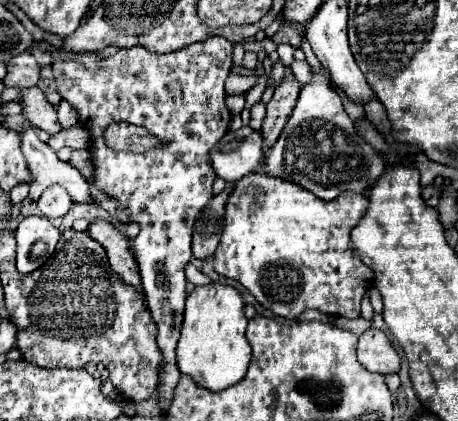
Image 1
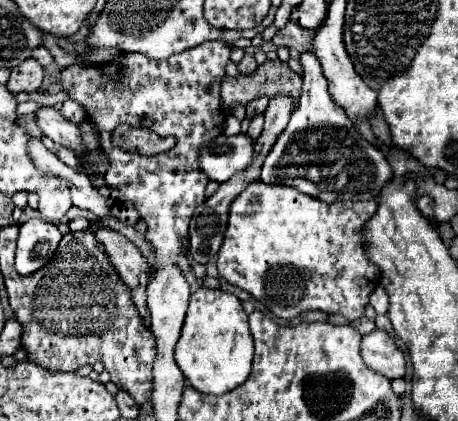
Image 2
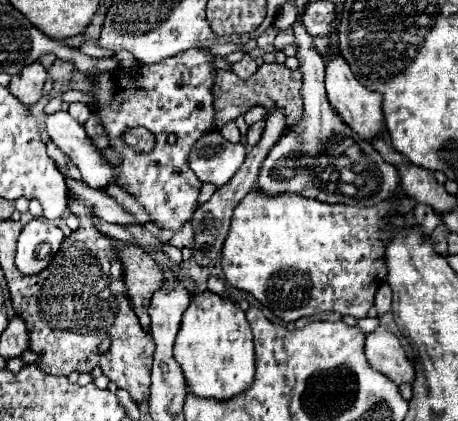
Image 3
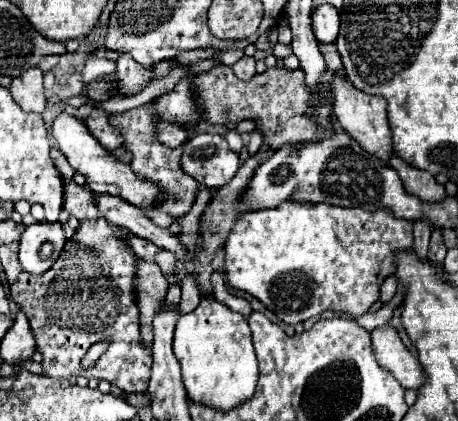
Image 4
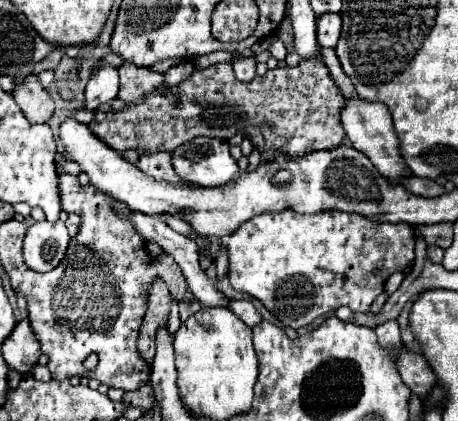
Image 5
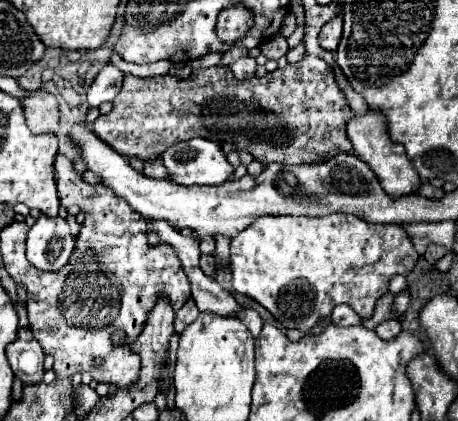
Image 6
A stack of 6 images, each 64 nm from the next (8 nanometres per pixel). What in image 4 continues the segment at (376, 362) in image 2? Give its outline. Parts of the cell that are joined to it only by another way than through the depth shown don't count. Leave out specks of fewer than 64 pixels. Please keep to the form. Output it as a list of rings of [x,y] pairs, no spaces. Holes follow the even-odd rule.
[[[386,324],[372,332],[372,352],[376,354],[378,366],[390,372],[404,388],[416,390],[424,382],[418,358],[408,352],[392,326]]]

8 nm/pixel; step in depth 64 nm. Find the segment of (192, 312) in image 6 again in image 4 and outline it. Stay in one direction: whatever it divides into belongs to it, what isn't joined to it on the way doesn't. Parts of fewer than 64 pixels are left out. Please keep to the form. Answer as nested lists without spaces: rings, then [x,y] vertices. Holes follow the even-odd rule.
[[[176,261],[176,268],[180,277],[180,286],[182,286],[182,300],[180,300],[180,312],[192,312],[198,302],[200,302],[200,290],[196,286],[196,280],[184,271],[184,266],[181,261]]]

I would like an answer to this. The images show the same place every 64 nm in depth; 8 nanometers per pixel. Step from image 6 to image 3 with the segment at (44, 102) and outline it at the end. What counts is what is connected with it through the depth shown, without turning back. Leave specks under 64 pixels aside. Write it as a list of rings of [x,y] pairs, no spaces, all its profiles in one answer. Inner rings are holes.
[[[34,62],[24,66],[22,72],[10,80],[8,90],[18,100],[22,100],[22,104],[34,104],[42,96],[44,82],[46,82],[46,70],[40,62]]]

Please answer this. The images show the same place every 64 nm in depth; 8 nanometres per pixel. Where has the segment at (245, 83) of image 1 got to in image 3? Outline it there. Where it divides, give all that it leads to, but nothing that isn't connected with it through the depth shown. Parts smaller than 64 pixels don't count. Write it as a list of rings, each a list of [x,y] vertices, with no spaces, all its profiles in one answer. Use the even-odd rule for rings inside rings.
[[[273,62],[264,63],[257,72],[247,80],[238,78],[234,72],[226,72],[220,70],[218,72],[218,80],[216,80],[216,130],[220,130],[226,122],[236,120],[240,114],[246,114],[248,108],[252,108],[254,104],[262,104],[268,110],[274,106],[286,108],[286,116],[288,116],[288,126],[292,126],[292,120],[296,120],[296,116],[300,114],[302,108],[302,96],[300,96],[300,88],[302,88],[302,80],[300,80],[300,70],[290,70],[286,64],[278,64]]]

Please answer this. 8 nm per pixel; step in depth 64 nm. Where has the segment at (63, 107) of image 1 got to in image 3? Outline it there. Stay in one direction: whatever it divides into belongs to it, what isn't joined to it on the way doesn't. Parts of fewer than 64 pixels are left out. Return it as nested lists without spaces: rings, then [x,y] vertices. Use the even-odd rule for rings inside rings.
[[[72,102],[72,104],[68,106],[68,114],[70,114],[74,120],[78,120],[80,124],[84,124],[84,122],[88,120],[88,116],[90,116],[90,108],[88,108],[86,104],[82,104],[82,102]]]

